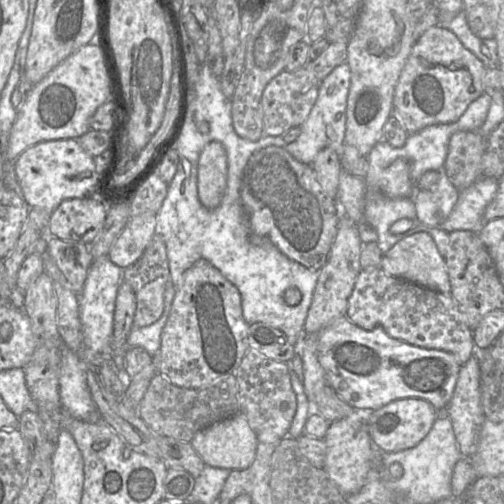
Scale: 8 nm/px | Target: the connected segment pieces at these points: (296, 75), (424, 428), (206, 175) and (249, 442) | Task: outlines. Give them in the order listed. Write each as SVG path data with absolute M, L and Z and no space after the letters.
M306 67L295 71L283 70L270 80L261 97L263 133L268 136L282 136L293 127L301 127L313 108L320 81Z
M399 399L369 412L368 430L377 449L385 453L399 452L418 445L427 436L438 415L439 412L425 400Z
M217 141L208 143L200 153L197 168L197 194L207 209L217 208L225 194L228 161L225 147Z
M241 414L222 420L195 434L190 444L205 465L229 470L246 469L254 461L258 438L247 419Z

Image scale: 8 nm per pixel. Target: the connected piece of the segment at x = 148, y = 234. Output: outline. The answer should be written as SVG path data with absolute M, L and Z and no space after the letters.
M145 212L130 218L110 248L109 260L121 270L133 265L150 243L155 227L155 213Z

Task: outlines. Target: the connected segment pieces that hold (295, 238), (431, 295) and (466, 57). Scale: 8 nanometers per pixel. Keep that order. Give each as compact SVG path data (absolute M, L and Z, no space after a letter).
M282 147L262 148L250 157L243 171L240 196L256 236L268 239L307 269L321 271L338 233L340 209L319 184L312 165L296 160Z
M382 268L362 269L349 297L346 317L364 330L382 328L390 337L425 349L452 353L463 365L476 348L472 330L450 294L442 294L387 275Z
M437 25L426 30L412 46L405 66L399 76L393 96L393 114L396 114L408 134L435 124L456 122L468 106L484 93L483 77L487 67L449 29Z

